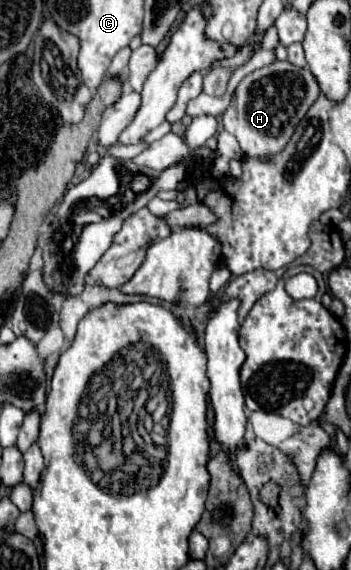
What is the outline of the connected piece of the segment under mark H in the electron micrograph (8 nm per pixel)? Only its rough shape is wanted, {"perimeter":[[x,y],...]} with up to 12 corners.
{"perimeter":[[309,67],[249,73],[223,113],[245,155],[275,155],[309,111]]}

